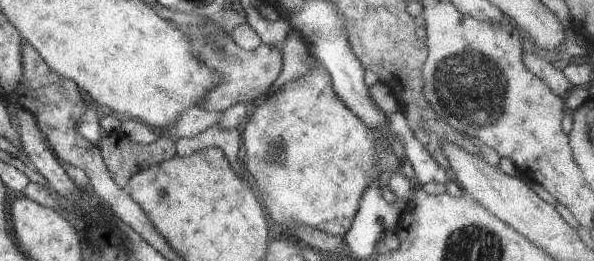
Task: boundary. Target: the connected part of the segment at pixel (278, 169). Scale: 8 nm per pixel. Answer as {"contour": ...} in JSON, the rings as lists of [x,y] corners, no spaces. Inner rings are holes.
{"contour":[[[315,57],[311,62],[313,65],[305,75],[282,85],[266,99],[264,105],[256,107],[249,115],[241,136],[246,149],[243,167],[246,165],[245,171],[250,171],[250,176],[254,175],[254,179],[258,181],[258,187],[270,211],[268,217],[277,224],[290,229],[292,221],[296,221],[298,225],[344,238],[354,223],[366,187],[379,181],[383,172],[400,171],[402,161],[393,153],[394,137],[387,123],[380,129],[368,129],[364,121],[360,121],[336,95],[328,71]]]}

